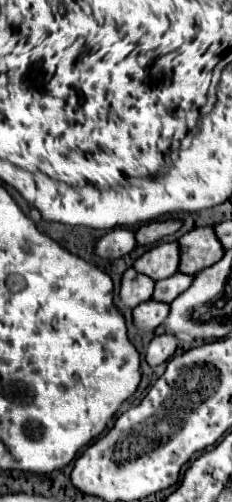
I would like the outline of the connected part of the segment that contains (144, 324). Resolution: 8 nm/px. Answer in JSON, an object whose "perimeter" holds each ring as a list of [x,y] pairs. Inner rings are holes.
{"perimeter":[[[146,300],[132,310],[132,318],[140,330],[154,330],[166,322],[168,312],[170,312],[170,304]]]}

